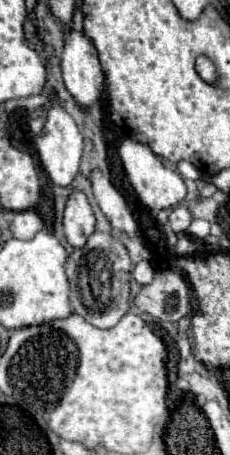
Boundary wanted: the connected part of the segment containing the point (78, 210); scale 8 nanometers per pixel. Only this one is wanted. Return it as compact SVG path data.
M74 189L66 199L64 209L64 235L72 247L86 245L96 229L96 217L84 191Z

